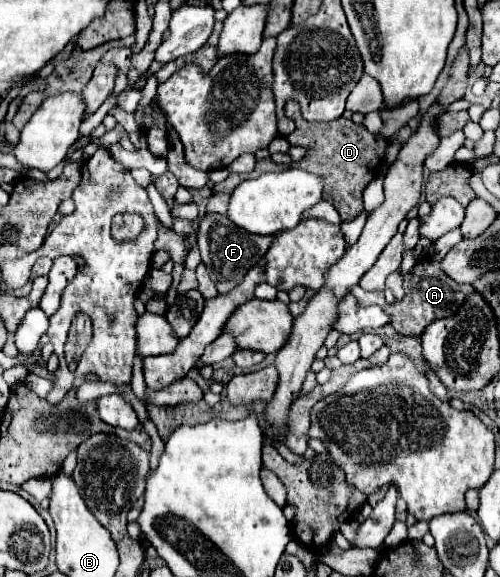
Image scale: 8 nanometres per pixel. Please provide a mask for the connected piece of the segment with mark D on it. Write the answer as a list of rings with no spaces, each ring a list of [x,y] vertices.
[[[300,119],[296,131],[286,137],[292,145],[308,147],[308,155],[294,163],[294,167],[318,173],[324,179],[322,199],[330,201],[340,213],[342,221],[352,221],[362,213],[362,191],[376,177],[388,141],[380,135],[368,133],[362,125],[356,125],[352,119],[336,119],[330,123],[310,123]]]

